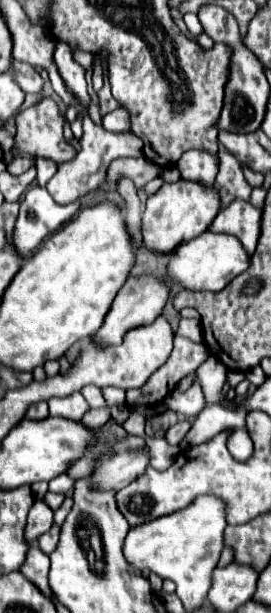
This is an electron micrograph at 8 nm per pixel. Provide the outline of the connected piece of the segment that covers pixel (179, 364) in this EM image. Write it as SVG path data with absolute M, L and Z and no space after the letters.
M176 335L174 351L170 359L140 389L126 391L124 405L128 409L136 405L146 405L146 407L160 405L176 389L182 377L196 373L198 363L206 361L206 357L208 357L208 351L202 343L194 343L186 337Z

